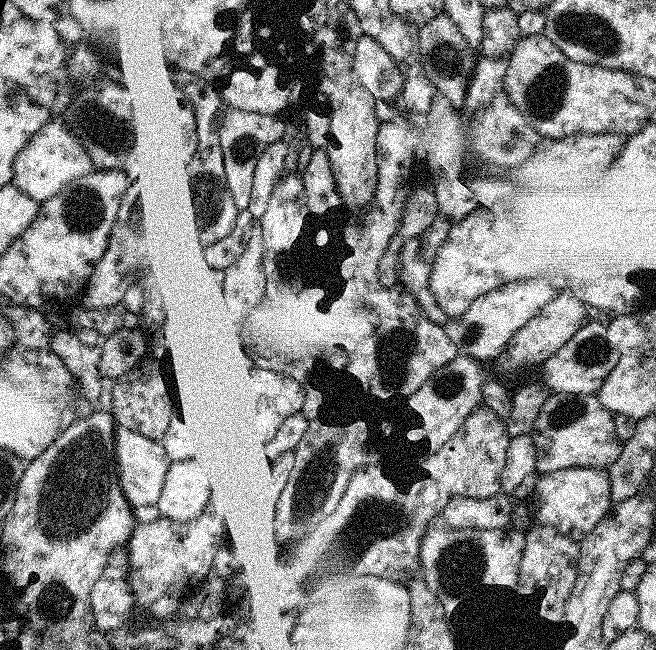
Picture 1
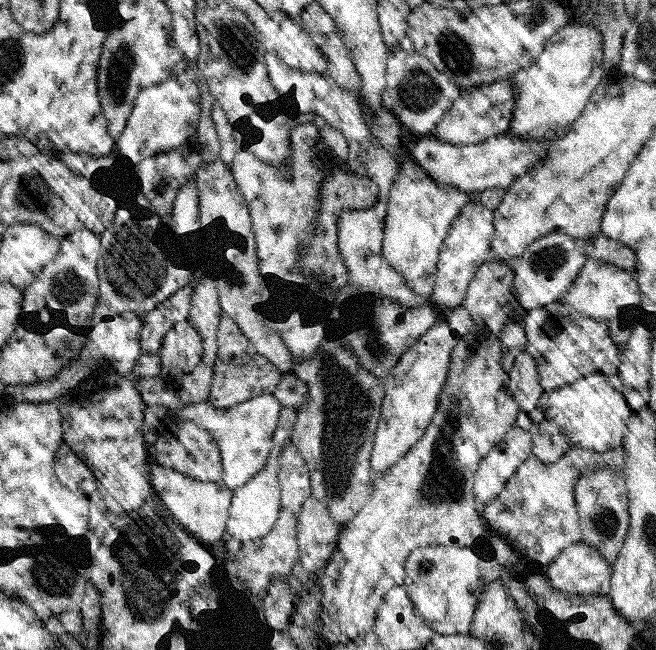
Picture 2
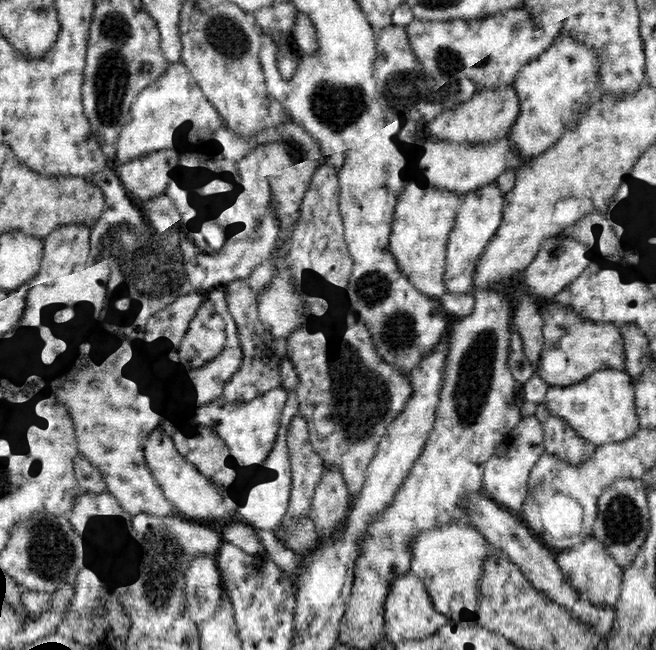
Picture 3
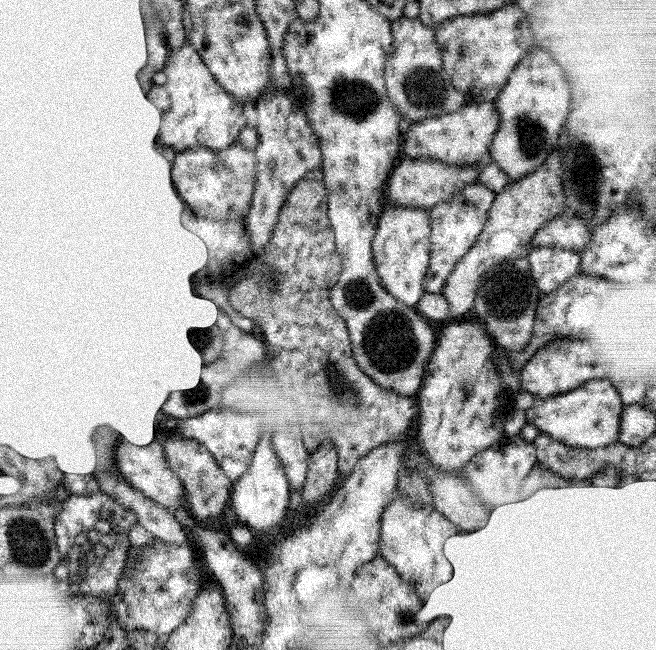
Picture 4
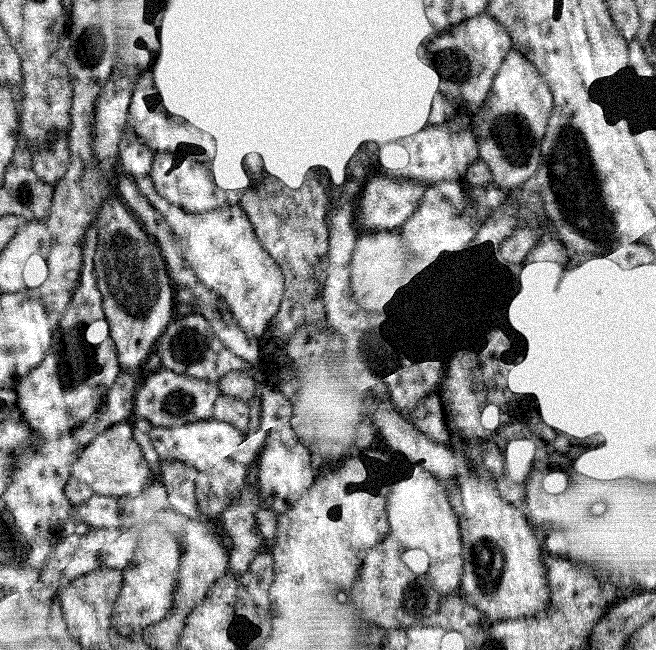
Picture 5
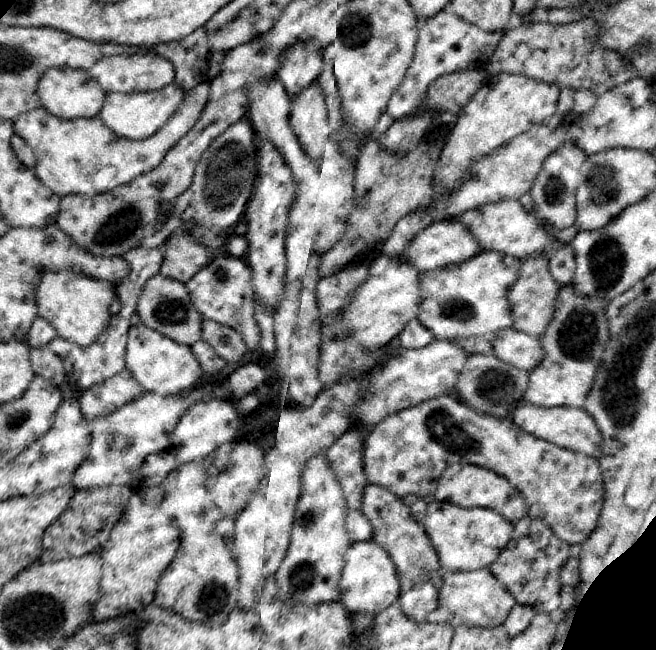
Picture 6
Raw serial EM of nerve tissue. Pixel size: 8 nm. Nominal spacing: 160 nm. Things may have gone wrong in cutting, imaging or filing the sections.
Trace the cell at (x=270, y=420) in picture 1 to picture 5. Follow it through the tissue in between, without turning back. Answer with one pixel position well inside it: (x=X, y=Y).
(x=214, y=447)

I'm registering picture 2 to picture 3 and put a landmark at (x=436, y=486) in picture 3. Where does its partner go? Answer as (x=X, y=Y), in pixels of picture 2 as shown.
(x=424, y=493)

